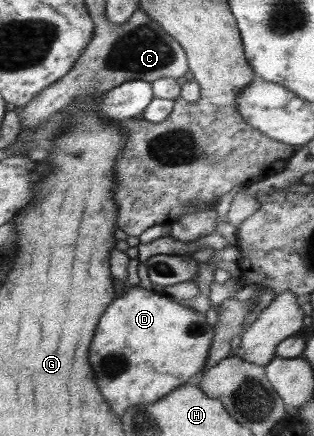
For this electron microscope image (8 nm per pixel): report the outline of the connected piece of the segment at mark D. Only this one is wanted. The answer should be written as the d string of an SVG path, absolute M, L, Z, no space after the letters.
M139 285L117 299L108 311L101 321L97 341L93 343L93 365L97 369L99 385L117 416L123 417L131 405L149 405L163 400L206 369L217 330L209 323L205 311L187 307L178 299Z

